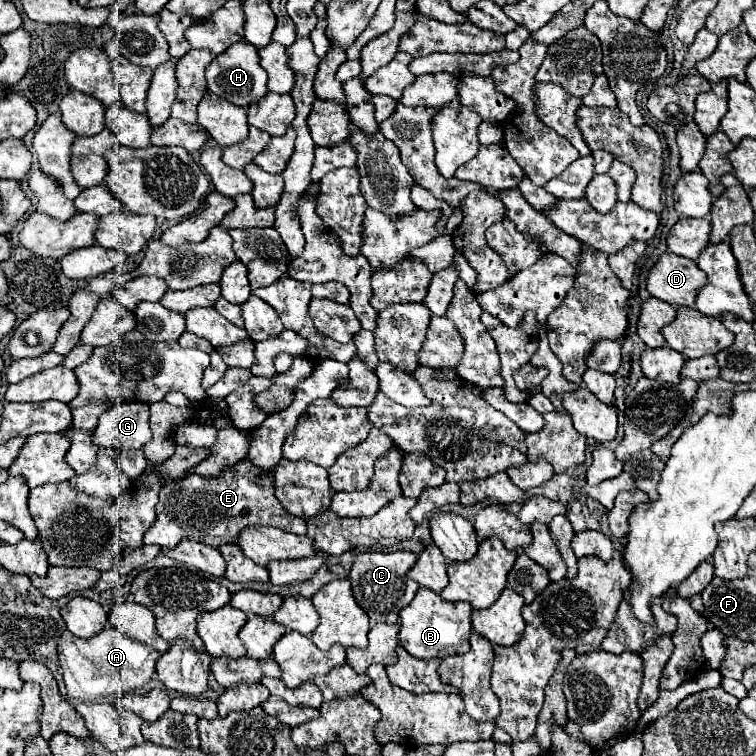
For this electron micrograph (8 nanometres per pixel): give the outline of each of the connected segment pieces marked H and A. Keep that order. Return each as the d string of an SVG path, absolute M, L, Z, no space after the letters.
M245 40L229 46L221 56L215 56L213 62L205 68L205 76L207 76L209 92L243 108L247 108L251 102L259 102L269 92L265 86L267 74L259 64L257 48Z
M107 626L99 634L87 640L77 638L71 632L63 632L57 650L59 650L59 664L63 668L67 694L69 698L83 702L105 698L117 692L127 694L135 688L145 686L155 674L155 664L159 660L157 650L121 634L115 626Z

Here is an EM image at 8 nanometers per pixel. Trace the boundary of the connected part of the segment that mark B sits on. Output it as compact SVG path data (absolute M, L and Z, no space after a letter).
M419 588L413 602L399 614L399 642L415 658L445 658L449 654L465 654L471 634L469 602L447 602L437 592Z

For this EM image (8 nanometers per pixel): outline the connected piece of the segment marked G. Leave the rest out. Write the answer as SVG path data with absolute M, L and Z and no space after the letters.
M143 402L119 404L107 410L95 428L93 442L115 450L141 450L149 440L149 406Z

